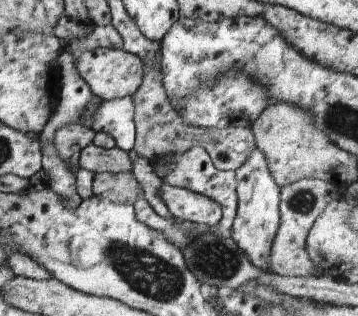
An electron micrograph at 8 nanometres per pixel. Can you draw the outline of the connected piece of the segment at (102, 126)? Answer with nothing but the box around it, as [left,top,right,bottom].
[91,95,136,152]

